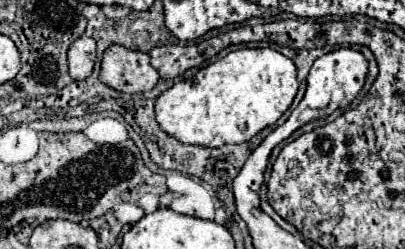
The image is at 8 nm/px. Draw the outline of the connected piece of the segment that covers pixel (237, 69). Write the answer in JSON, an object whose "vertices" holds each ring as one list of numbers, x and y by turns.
{"vertices":[[236,49,226,57,200,69,194,77,174,83,156,99,156,121,160,129,174,139,200,147,224,147,228,143,244,143,262,129,274,125,292,105,298,91,296,67,292,59,274,49]]}

